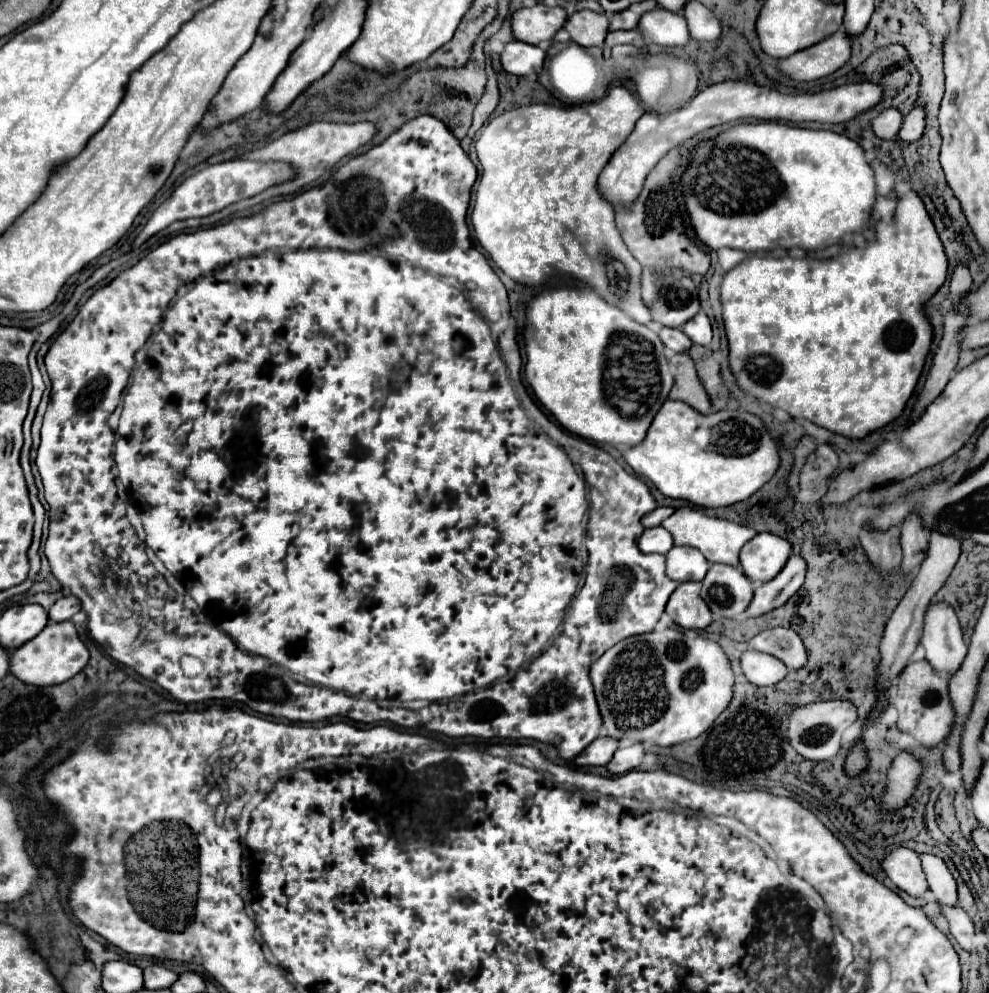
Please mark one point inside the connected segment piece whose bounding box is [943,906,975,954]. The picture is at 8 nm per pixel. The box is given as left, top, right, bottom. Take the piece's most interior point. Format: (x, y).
(962, 929)

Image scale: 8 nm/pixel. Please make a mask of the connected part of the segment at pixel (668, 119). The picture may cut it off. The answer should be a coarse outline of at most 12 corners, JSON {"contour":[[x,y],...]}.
{"contour":[[721,82],[669,114],[647,112],[599,176],[617,206],[695,134],[743,120],[845,124],[885,88],[851,82],[781,94]]}

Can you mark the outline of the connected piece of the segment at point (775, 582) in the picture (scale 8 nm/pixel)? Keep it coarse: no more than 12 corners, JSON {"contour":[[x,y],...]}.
{"contour":[[791,554],[771,582],[755,590],[745,614],[783,606],[803,586],[805,560]]}

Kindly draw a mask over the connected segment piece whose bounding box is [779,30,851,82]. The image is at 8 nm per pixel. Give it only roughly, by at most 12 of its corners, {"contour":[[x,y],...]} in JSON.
{"contour":[[837,30],[779,62],[793,80],[833,74],[851,56]]}

